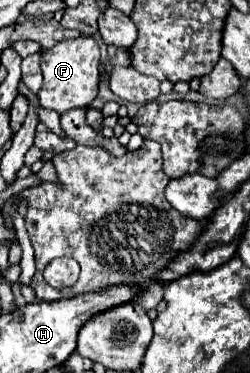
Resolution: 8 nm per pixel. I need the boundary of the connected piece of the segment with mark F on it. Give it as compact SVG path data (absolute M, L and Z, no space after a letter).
M77 37L59 41L53 49L41 51L41 71L43 85L39 91L39 101L45 109L65 113L75 107L87 107L95 97L99 87L99 47L93 37Z

